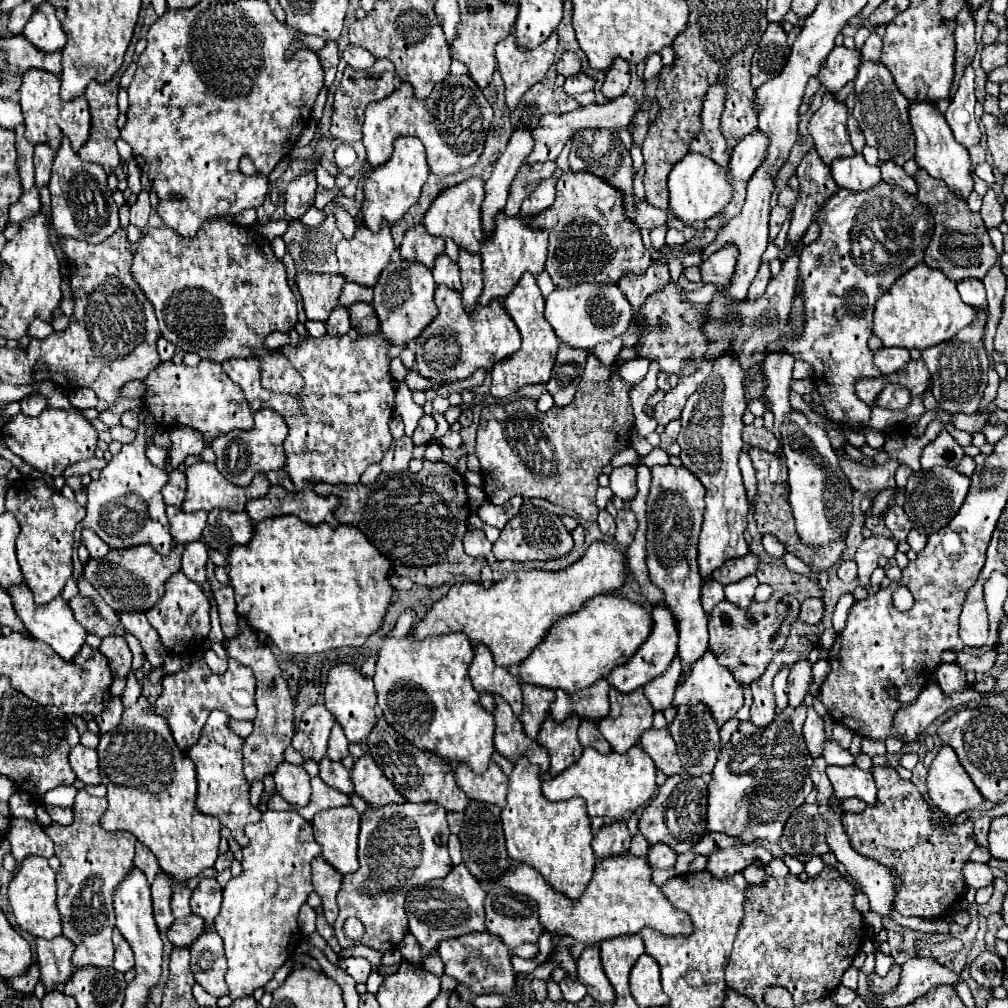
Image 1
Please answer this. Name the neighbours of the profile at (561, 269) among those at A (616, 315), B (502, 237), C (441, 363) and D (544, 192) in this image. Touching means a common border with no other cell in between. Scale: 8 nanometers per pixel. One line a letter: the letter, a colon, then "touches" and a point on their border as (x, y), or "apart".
A: touches (586, 281)
B: touches (547, 239)
C: apart
D: touches (554, 199)

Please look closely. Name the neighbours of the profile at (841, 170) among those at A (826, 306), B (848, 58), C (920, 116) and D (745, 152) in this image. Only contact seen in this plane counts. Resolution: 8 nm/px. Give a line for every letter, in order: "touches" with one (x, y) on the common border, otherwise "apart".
A: touches (858, 190)
B: apart
C: apart
D: apart

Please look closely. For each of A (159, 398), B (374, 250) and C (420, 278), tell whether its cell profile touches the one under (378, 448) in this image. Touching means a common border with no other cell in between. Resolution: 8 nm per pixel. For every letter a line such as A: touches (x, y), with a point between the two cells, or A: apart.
A: touches (238, 386)
B: apart
C: touches (385, 337)

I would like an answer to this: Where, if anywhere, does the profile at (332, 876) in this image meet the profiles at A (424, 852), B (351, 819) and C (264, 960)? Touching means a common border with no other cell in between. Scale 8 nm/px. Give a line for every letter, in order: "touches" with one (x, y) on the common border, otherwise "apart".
A: touches (336, 900)
B: touches (330, 865)
C: touches (311, 872)

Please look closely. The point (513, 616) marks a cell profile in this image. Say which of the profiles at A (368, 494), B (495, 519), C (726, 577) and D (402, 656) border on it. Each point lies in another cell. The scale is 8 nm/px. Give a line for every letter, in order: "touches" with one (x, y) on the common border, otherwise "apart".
A: touches (465, 580)
B: apart
C: apart
D: touches (453, 632)

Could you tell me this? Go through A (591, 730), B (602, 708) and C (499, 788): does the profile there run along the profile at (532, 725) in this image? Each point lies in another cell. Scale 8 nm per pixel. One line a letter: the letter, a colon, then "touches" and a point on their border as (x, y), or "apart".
A: apart
B: touches (552, 701)
C: apart

